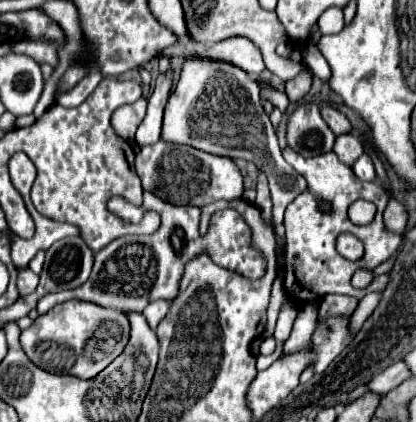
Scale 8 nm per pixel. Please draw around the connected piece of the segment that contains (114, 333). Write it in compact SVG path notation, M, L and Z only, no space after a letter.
M70 300L38 316L30 328L22 330L20 342L26 356L46 372L72 374L76 378L94 378L102 372L128 342L128 318L114 308L102 308L92 302Z

